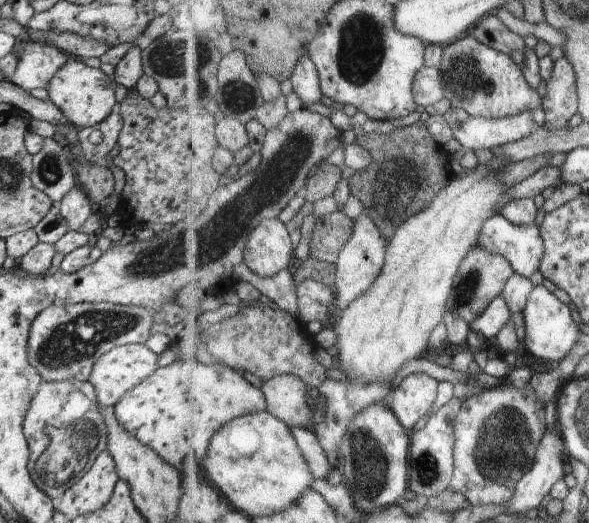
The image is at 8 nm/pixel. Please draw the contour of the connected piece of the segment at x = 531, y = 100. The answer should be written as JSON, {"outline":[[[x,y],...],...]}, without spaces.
{"outline":[[[465,35],[463,38],[459,38],[458,41],[447,44],[444,47],[444,60],[439,66],[444,72],[444,79],[448,84],[447,98],[450,103],[453,107],[464,109],[471,115],[494,117],[494,119],[512,117],[532,111],[532,109],[538,109],[545,103],[545,97],[542,97],[540,91],[530,83],[524,68],[510,53],[490,47],[474,35]]]}

